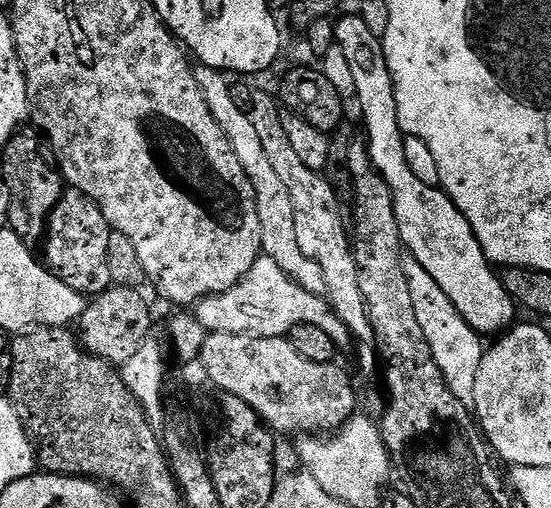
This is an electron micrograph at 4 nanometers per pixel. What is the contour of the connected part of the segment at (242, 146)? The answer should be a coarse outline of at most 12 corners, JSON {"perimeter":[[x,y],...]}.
{"perimeter":[[197,67],[262,222],[263,255],[323,294],[322,266],[302,250],[290,190],[274,171],[229,77]]}

